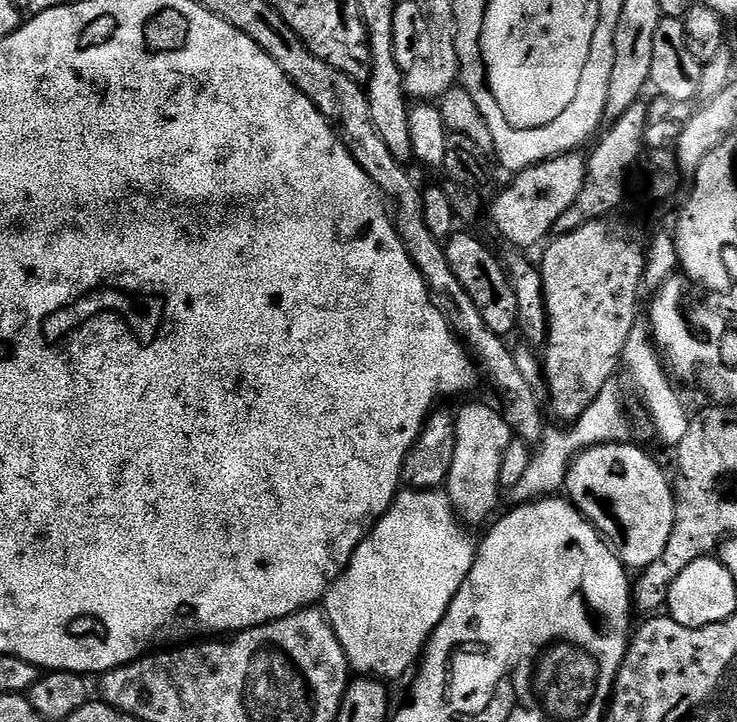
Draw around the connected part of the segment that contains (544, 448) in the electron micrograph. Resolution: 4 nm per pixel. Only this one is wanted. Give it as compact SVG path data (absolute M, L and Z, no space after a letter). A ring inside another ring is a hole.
M615 383L606 385L602 390L602 394L598 394L596 401L588 407L583 415L579 419L571 421L567 426L556 426L560 428L552 428L552 426L545 427L544 438L532 453L530 470L526 470L524 477L518 481L518 486L514 486L510 490L510 496L516 499L515 503L517 505L527 504L541 498L548 498L553 494L559 493L556 491L561 491L564 488L564 479L568 476L568 467L587 448L593 448L599 444L623 444L633 439L632 424L628 421L628 412L624 409L624 400L620 397L620 392L616 387L617 385Z

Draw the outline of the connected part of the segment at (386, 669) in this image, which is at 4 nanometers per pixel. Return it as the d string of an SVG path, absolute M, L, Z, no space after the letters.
M401 490L396 493L386 514L356 547L344 573L332 582L322 601L323 611L332 623L353 673L389 682L398 679L403 672L413 671L476 561L478 540L467 531L471 532L456 515L447 491Z

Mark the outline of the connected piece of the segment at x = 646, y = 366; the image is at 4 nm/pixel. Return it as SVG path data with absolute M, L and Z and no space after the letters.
M638 318L634 322L630 330L630 338L626 338L622 364L625 369L628 367L629 374L636 379L637 390L644 395L644 404L648 407L648 416L652 419L653 426L656 427L657 438L668 446L675 446L678 442L682 442L688 429L690 412L684 409L679 394L672 389L673 381L665 369L660 353L654 347L652 325L647 319Z

